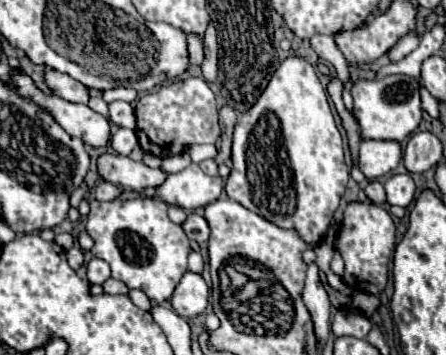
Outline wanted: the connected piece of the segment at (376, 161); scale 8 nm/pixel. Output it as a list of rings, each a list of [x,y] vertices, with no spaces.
[[[362,140],[360,170],[368,180],[392,172],[402,158],[402,146],[396,140]]]

